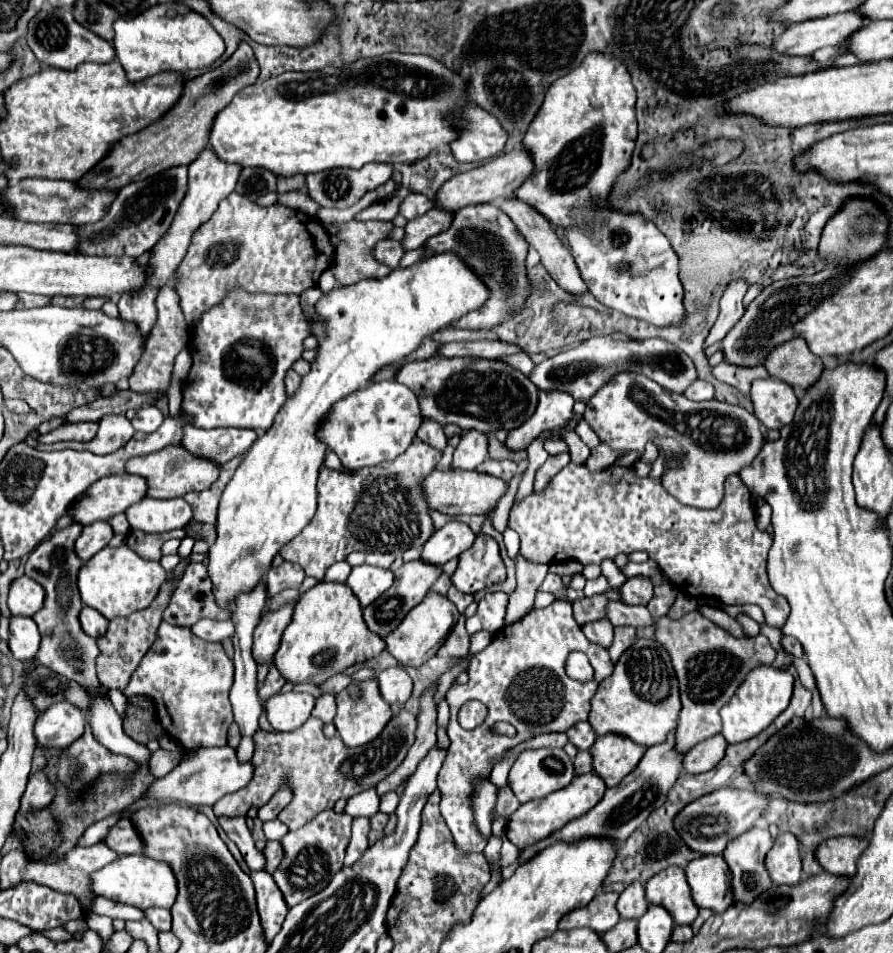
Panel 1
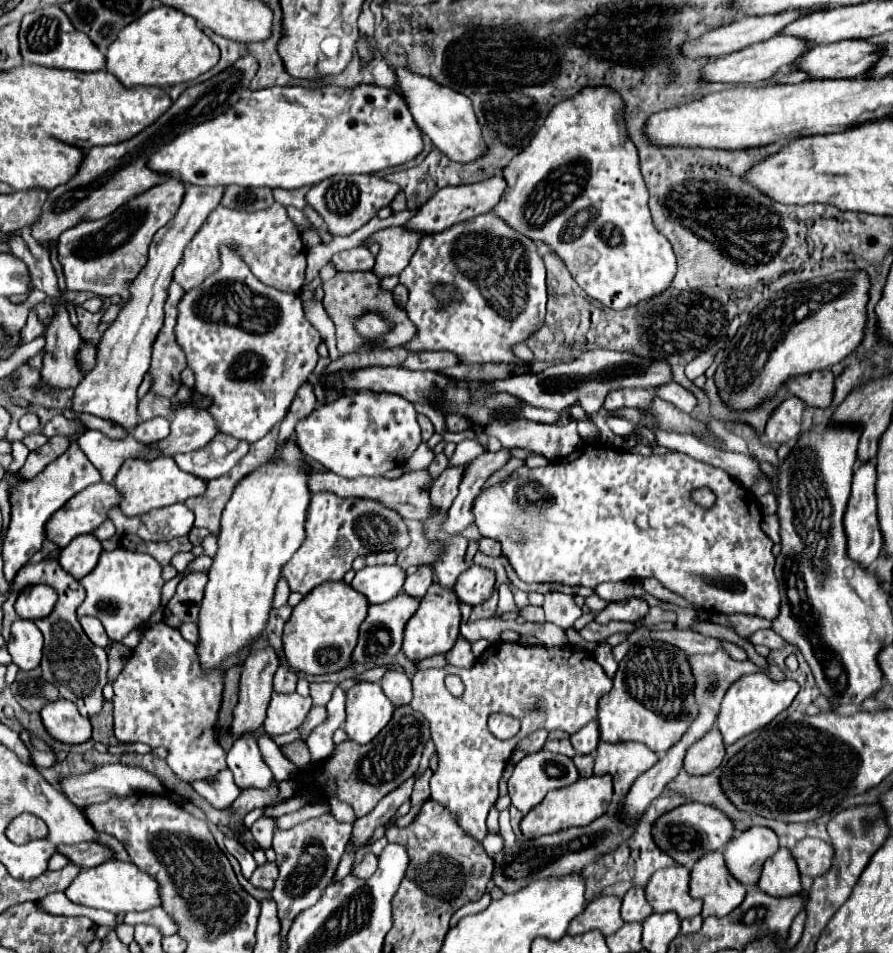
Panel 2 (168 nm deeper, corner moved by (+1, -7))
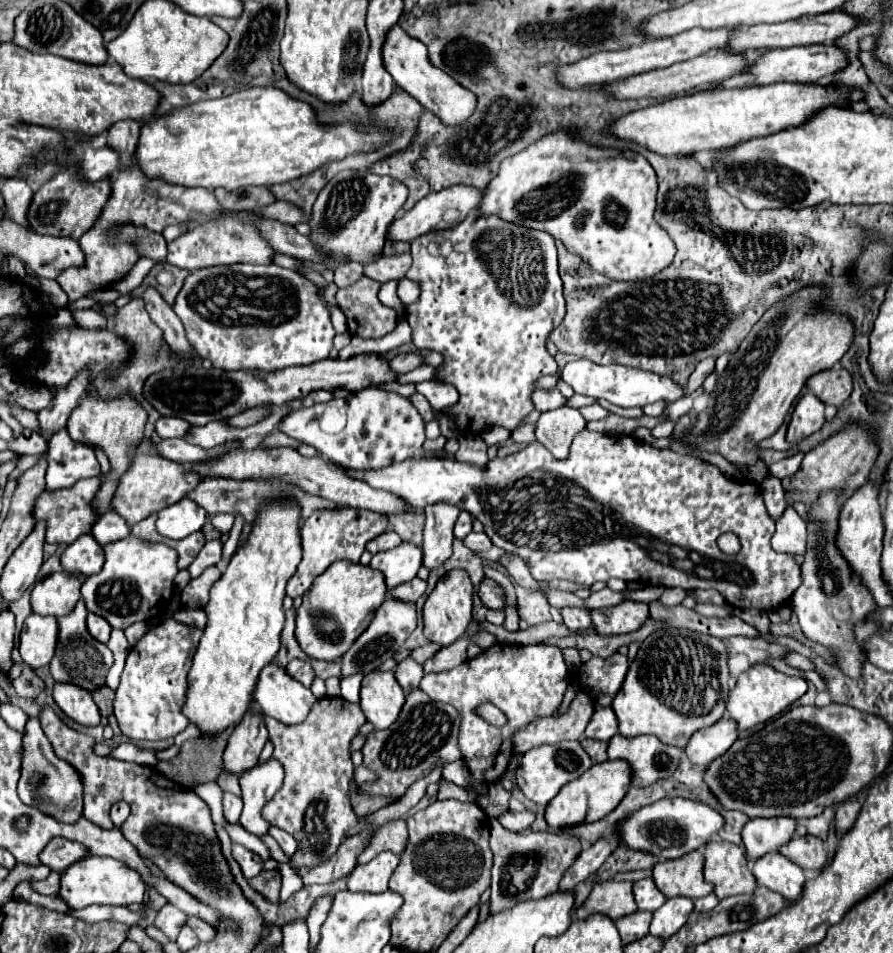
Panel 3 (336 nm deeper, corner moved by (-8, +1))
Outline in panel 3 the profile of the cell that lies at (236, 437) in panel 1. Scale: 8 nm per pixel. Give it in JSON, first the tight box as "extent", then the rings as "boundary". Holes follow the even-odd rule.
{"extent":[151,432,241,464],"boundary":[[[151,432],[151,442],[155,444],[155,450],[157,450],[157,456],[161,458],[167,458],[167,460],[173,460],[173,462],[179,462],[179,464],[201,464],[205,462],[205,458],[217,458],[221,454],[225,454],[227,450],[231,448],[237,448],[241,446],[239,442],[235,444],[227,444],[227,446],[219,446],[219,448],[213,448],[213,450],[203,450],[199,446],[193,446],[185,440],[163,440],[157,436],[157,432]]]}

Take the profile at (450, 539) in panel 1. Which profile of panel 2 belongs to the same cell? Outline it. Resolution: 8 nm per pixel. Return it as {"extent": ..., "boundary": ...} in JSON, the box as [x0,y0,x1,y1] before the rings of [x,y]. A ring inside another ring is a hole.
{"extent":[404,564,434,598],"boundary":[[[420,564],[418,570],[406,578],[404,582],[404,592],[412,594],[416,598],[422,598],[426,594],[426,590],[430,588],[430,584],[434,582],[434,574],[432,574],[432,564]]]}

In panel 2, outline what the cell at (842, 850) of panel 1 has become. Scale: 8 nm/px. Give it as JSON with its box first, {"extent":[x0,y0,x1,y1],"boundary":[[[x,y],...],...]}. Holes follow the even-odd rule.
{"extent":[792,838,834,878],"boundary":[[[804,838],[796,842],[796,846],[792,848],[792,856],[798,864],[800,874],[816,878],[830,870],[834,860],[834,848],[818,838]]]}

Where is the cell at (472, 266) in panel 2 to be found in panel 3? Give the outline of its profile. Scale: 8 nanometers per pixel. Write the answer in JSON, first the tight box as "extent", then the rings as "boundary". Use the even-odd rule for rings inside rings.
{"extent":[405,212,565,434],"boundary":[[[471,212],[461,224],[457,224],[457,226],[453,226],[449,230],[429,232],[429,234],[423,234],[417,240],[413,240],[411,242],[411,256],[413,256],[413,264],[411,264],[409,272],[407,272],[407,278],[419,284],[421,294],[419,294],[417,302],[407,306],[405,320],[409,322],[409,326],[413,330],[413,342],[415,342],[417,348],[431,348],[431,350],[437,350],[443,356],[443,368],[435,370],[435,380],[445,382],[445,384],[453,384],[457,388],[457,392],[459,392],[459,402],[449,406],[449,408],[445,408],[443,414],[449,414],[449,418],[453,418],[453,422],[457,422],[459,434],[481,434],[489,426],[503,426],[507,430],[515,430],[517,426],[523,424],[525,416],[535,410],[535,406],[531,402],[531,394],[535,390],[535,382],[541,376],[557,374],[557,370],[559,370],[555,358],[547,352],[547,346],[545,346],[549,334],[565,318],[563,282],[561,282],[559,270],[557,270],[557,248],[555,248],[553,238],[547,232],[529,230],[529,228],[505,222],[505,220],[497,218],[497,216],[479,216],[477,212]]]}

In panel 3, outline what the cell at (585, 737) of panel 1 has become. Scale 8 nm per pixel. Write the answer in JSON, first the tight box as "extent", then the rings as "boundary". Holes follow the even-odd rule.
{"extent":[585,706,617,740],"boundary":[[[597,706],[595,714],[585,730],[585,736],[595,738],[595,740],[609,740],[615,734],[617,734],[617,716],[615,716],[613,708]]]}

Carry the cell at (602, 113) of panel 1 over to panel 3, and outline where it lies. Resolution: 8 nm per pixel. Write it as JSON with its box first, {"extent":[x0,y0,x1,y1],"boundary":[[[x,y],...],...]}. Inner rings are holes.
{"extent":[479,130,675,280],"boundary":[[[561,130],[557,134],[549,134],[549,136],[541,138],[539,142],[527,146],[519,154],[515,154],[515,156],[511,156],[511,158],[507,158],[507,160],[501,162],[499,174],[489,182],[489,186],[483,192],[483,200],[479,204],[479,216],[491,216],[493,214],[493,216],[499,216],[501,220],[507,220],[507,222],[513,222],[513,224],[519,224],[519,226],[525,226],[525,228],[545,230],[555,240],[561,240],[569,252],[581,256],[593,270],[605,274],[609,278],[615,278],[615,280],[643,280],[643,278],[655,276],[657,272],[661,272],[663,268],[667,268],[673,262],[673,256],[675,256],[675,244],[673,244],[673,240],[665,234],[663,228],[659,228],[659,224],[653,218],[655,194],[657,194],[657,176],[655,176],[655,170],[649,166],[649,162],[641,154],[635,154],[631,150],[619,152],[615,148],[595,148],[595,146],[583,144],[579,140],[573,140],[569,134],[565,134]]]}

